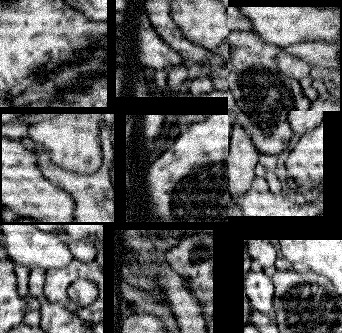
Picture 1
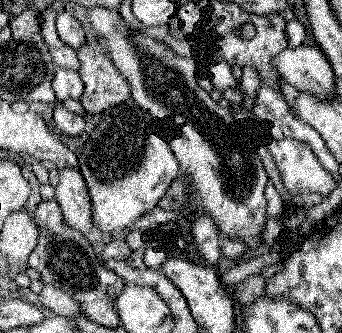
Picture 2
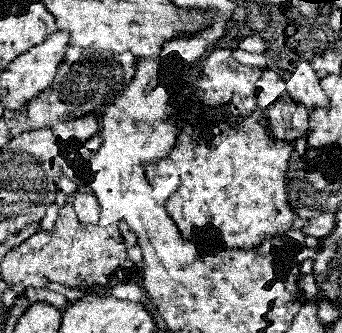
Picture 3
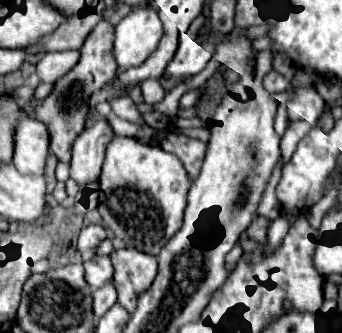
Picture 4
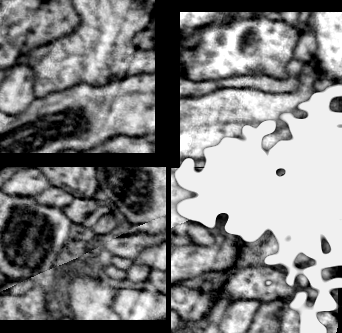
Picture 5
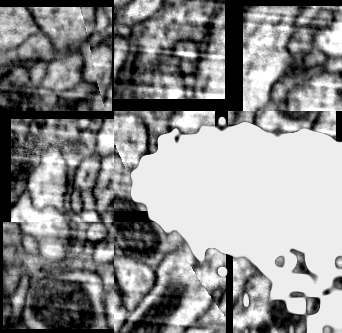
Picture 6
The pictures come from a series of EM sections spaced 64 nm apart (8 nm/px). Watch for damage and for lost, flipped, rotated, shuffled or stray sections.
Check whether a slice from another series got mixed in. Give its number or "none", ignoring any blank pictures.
3

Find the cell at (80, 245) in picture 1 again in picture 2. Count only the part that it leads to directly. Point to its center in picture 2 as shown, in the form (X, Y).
(250, 79)

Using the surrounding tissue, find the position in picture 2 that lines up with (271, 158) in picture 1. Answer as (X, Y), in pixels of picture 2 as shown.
(38, 192)

